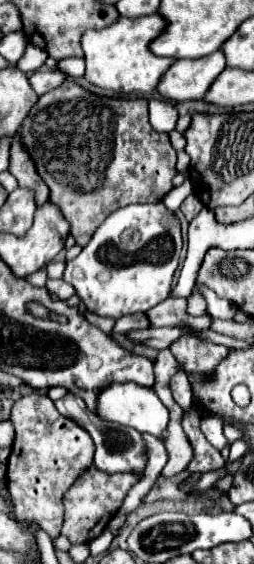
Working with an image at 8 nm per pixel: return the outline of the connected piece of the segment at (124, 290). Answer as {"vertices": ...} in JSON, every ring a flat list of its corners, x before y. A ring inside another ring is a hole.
{"vertices":[[162,201,146,205,128,205,106,217,106,221,96,229,96,233,88,241,88,245,82,247,80,255,66,263,64,281,74,285,78,297,90,311,118,319,122,315,148,311,168,297,170,281,180,261,180,251,182,251,180,221,172,211,166,209]]}

